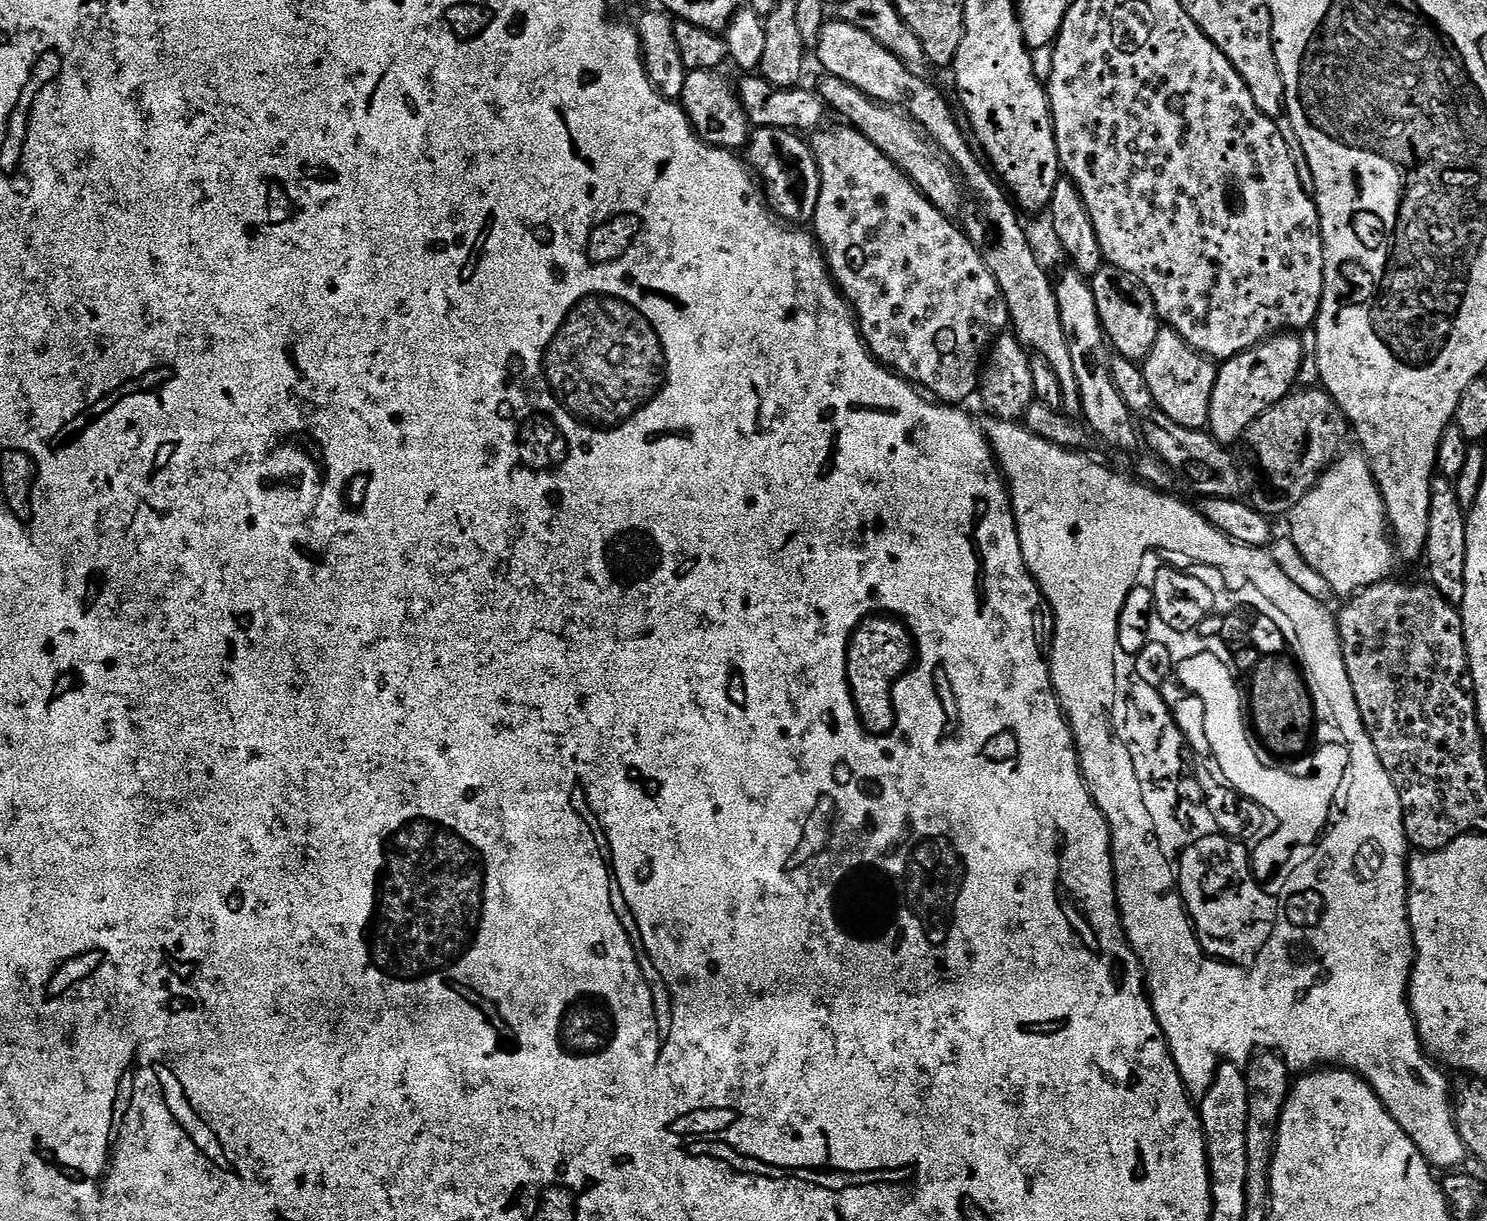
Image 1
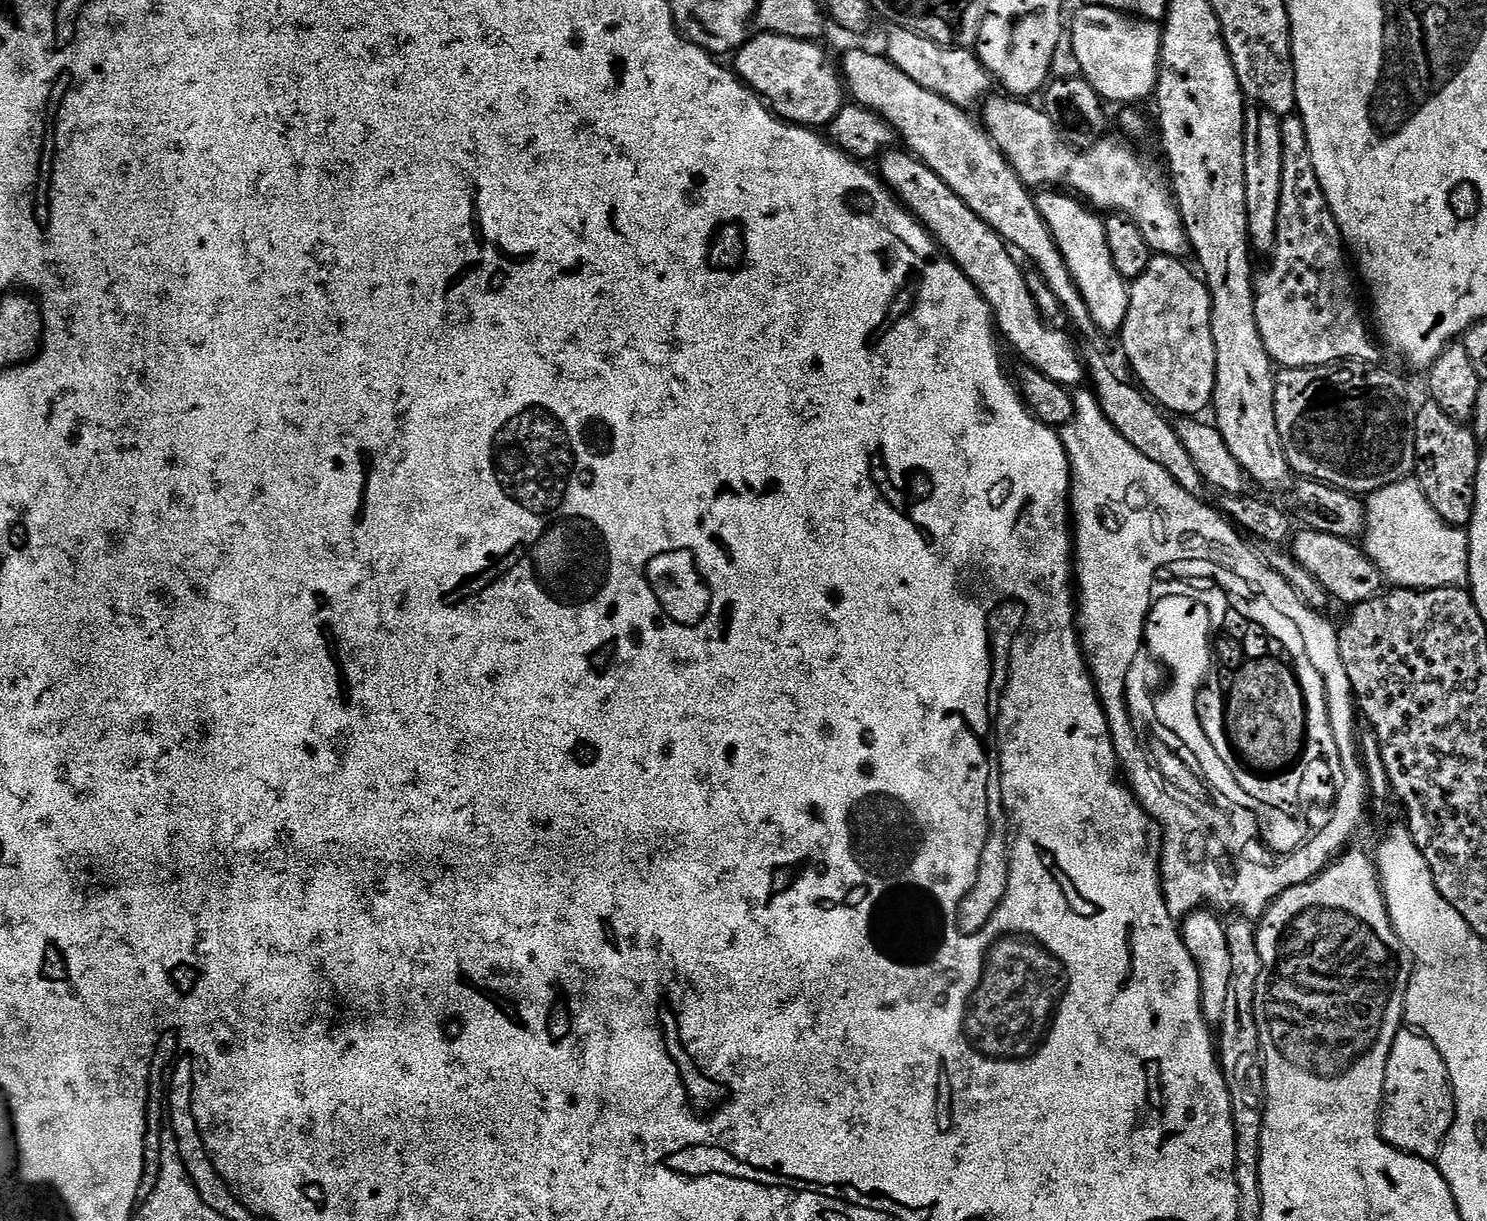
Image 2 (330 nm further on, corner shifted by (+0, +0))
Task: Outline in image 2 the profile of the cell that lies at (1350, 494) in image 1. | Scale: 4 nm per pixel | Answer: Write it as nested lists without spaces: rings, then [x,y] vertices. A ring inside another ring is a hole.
[[[1409,478],[1406,480],[1399,480],[1394,482],[1390,486],[1385,488],[1379,488],[1374,493],[1371,493],[1367,497],[1366,507],[1364,510],[1364,533],[1362,535],[1362,547],[1364,553],[1371,558],[1374,562],[1374,566],[1378,566],[1381,577],[1385,581],[1389,580],[1389,585],[1398,587],[1398,588],[1458,588],[1464,585],[1467,585],[1468,582],[1468,534],[1465,529],[1455,528],[1450,526],[1446,522],[1442,522],[1442,518],[1438,518],[1438,510],[1434,510],[1434,506],[1430,506],[1430,502],[1426,498],[1426,494],[1422,490],[1422,486],[1415,478]]]

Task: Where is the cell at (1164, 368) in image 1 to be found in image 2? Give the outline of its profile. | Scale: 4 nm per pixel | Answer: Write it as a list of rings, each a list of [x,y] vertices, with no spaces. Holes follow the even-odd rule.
[[[1153,255],[1146,270],[1131,281],[1130,306],[1118,339],[1139,387],[1165,413],[1196,418],[1212,408],[1216,381],[1212,299],[1207,284],[1184,263],[1174,256]]]

